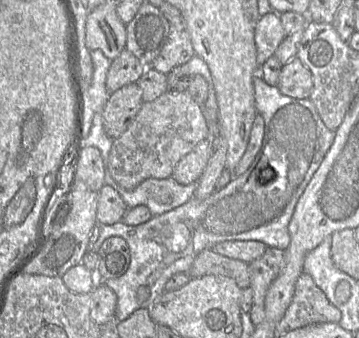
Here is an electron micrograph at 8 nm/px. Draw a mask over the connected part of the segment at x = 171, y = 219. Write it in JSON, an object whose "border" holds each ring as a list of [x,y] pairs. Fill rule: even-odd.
{"border":[[[259,71],[253,78],[253,86],[257,114],[261,115],[265,122],[264,137],[255,161],[242,175],[233,177],[224,188],[216,190],[205,199],[192,197],[171,211],[152,216],[145,223],[131,226],[119,221],[112,225],[100,225],[99,237],[91,251],[98,252],[102,243],[112,236],[122,237],[129,247],[130,264],[127,271],[118,278],[103,280],[103,283],[117,295],[115,319],[118,322],[125,320],[136,309],[149,309],[153,302],[165,292],[165,284],[173,275],[188,273],[195,257],[204,249],[212,248],[219,242],[256,240],[263,242],[267,247],[283,251],[289,246],[288,226],[294,209],[331,147],[335,131],[326,127],[309,98],[295,99],[283,95],[277,86],[267,84],[259,75]],[[142,285],[148,286],[151,290],[147,302],[137,299],[137,289]]]}

